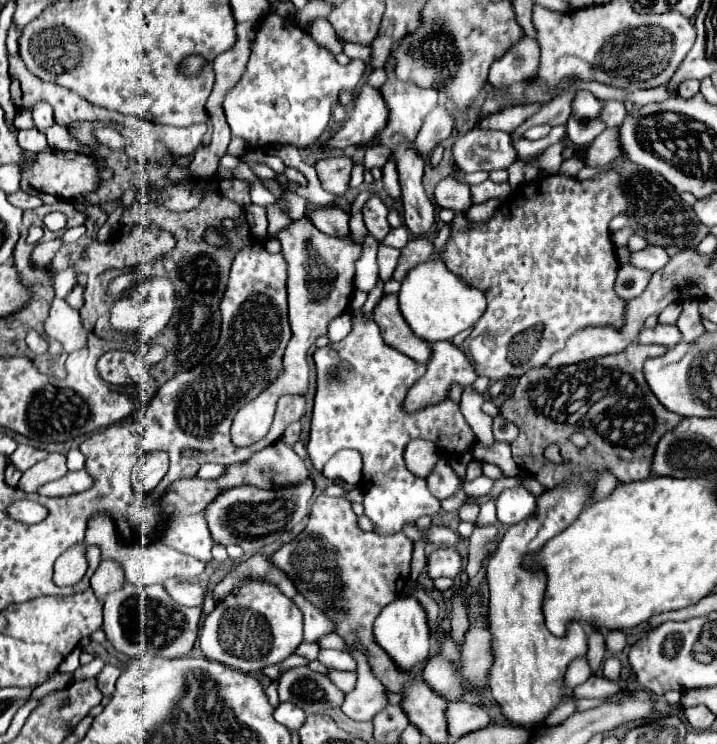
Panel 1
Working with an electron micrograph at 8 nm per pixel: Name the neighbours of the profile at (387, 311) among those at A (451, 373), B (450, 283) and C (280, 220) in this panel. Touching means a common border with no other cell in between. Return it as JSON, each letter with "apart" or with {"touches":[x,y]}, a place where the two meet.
{"A":{"touches":[431,354]},"B":{"touches":[409,325]},"C":"apart"}

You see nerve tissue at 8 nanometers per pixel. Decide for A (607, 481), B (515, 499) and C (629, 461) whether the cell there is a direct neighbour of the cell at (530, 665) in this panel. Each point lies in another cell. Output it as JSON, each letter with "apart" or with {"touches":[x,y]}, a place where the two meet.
{"A":{"touches":[590,493]},"B":{"touches":[529,515]},"C":{"touches":[570,481]}}

